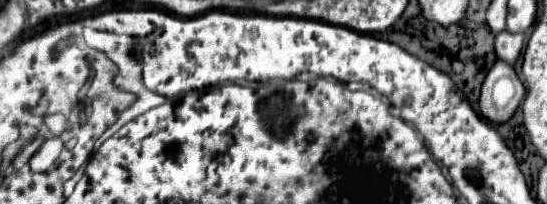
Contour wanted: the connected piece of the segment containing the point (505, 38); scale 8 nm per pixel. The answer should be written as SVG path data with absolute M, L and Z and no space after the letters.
M507 29L501 31L495 37L495 53L497 53L497 57L513 65L517 61L517 57L521 55L523 39L525 39L523 33L509 33Z

